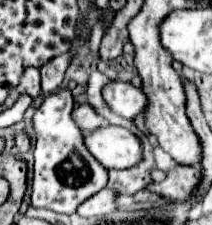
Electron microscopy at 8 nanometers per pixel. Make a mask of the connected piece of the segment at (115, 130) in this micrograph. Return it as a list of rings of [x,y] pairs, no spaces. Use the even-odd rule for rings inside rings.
[[[102,125],[84,137],[86,149],[104,169],[128,169],[142,159],[142,145],[124,127]]]

